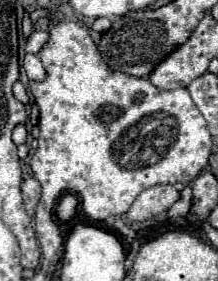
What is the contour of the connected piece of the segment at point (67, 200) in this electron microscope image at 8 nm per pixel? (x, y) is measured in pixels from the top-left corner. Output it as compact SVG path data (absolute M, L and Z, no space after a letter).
M69 193L69 195L61 197L61 201L57 205L57 217L61 221L71 221L75 217L75 213L77 213L75 209L77 209L77 197Z

